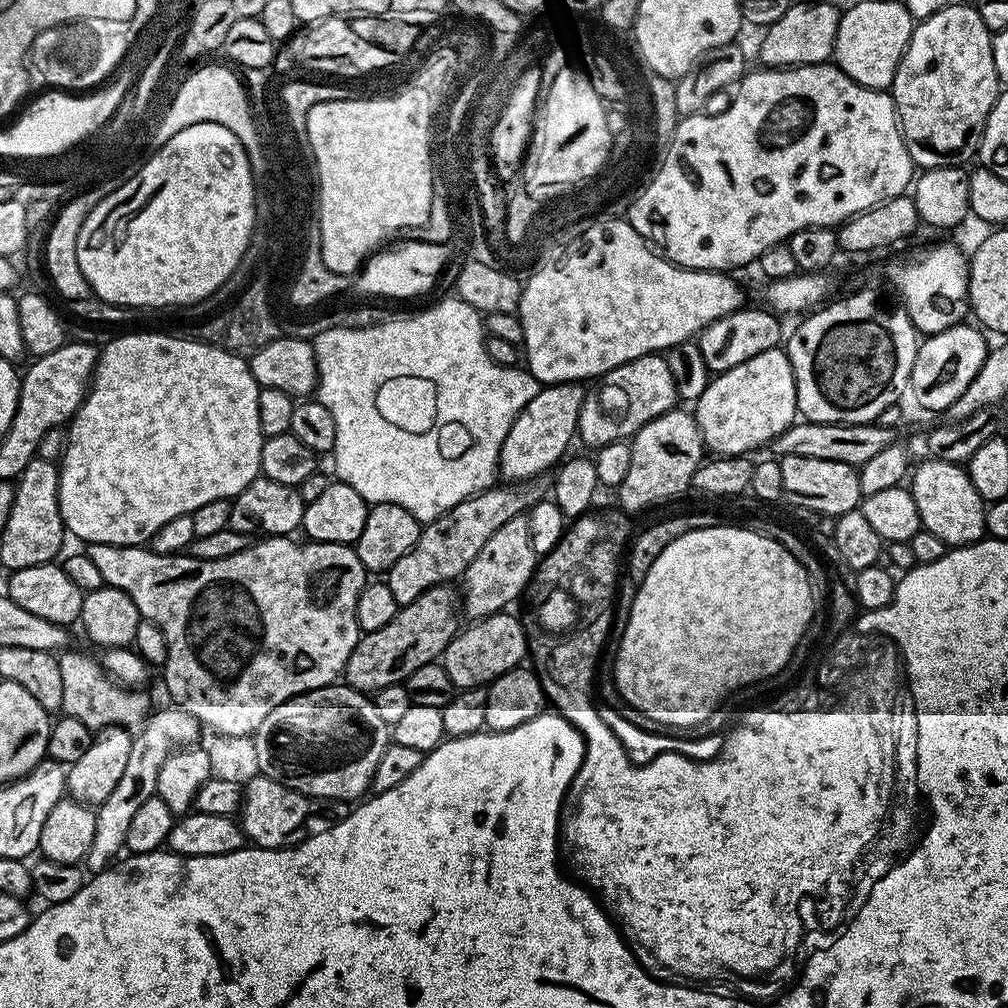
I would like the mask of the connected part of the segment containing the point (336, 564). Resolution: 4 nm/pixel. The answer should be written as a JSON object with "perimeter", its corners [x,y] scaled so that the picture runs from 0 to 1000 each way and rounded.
{"perimeter":[[[280,532],[262,534],[257,538],[247,539],[246,543],[241,544],[236,550],[228,550],[228,554],[216,554],[215,556],[197,556],[195,552],[189,550],[166,552],[151,547],[147,542],[86,541],[85,551],[89,554],[89,558],[93,558],[93,562],[97,562],[104,580],[129,589],[133,601],[137,601],[140,612],[153,617],[153,621],[157,621],[161,625],[161,629],[165,629],[167,652],[163,658],[161,670],[163,670],[163,679],[167,682],[168,688],[171,689],[170,697],[183,706],[188,706],[191,712],[198,715],[203,723],[210,722],[206,724],[219,731],[250,730],[268,704],[285,698],[302,688],[330,678],[340,668],[351,641],[357,636],[359,628],[357,619],[353,616],[353,602],[355,601],[355,589],[359,589],[363,578],[363,568],[352,543],[344,540],[315,540],[313,538],[293,540],[292,537],[293,535]]]}

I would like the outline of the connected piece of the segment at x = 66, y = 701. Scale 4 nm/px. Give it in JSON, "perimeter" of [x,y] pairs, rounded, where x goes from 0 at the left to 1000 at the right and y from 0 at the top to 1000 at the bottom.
{"perimeter":[[[64,646],[59,650],[59,665],[62,667],[63,700],[64,709],[82,716],[92,726],[117,719],[128,724],[138,723],[147,712],[151,700],[141,685],[126,684],[111,676],[95,656],[79,647]]]}

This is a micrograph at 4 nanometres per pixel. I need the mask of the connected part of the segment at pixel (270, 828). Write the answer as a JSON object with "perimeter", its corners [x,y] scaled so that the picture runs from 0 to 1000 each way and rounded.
{"perimeter":[[[256,769],[241,779],[240,801],[236,807],[236,816],[242,828],[256,841],[288,841],[299,837],[309,829],[323,827],[335,815],[345,811],[347,798],[344,794],[316,794],[288,784],[280,776]]]}

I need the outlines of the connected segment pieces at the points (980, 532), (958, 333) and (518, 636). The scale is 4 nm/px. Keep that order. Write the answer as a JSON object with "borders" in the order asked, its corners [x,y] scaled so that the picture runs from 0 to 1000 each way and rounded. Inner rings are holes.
{"borders":[[[[924,454],[918,457],[918,460],[913,460],[910,464],[908,461],[903,472],[903,487],[907,502],[911,502],[916,527],[931,530],[931,534],[935,534],[935,538],[941,542],[969,540],[977,535],[978,497],[970,490],[970,486],[966,486],[966,478],[962,478],[959,467],[953,461],[942,458]]],[[[947,321],[945,325],[939,325],[926,333],[917,333],[912,338],[907,355],[903,393],[921,409],[939,410],[940,404],[954,395],[958,383],[966,379],[966,371],[974,367],[974,359],[978,359],[982,341],[976,338],[977,330],[971,324],[961,321]]],[[[507,606],[492,607],[488,611],[473,614],[465,623],[457,622],[452,631],[442,641],[438,658],[446,677],[453,684],[475,683],[487,680],[507,663],[515,663],[521,658],[524,647],[524,633],[520,629],[519,618],[507,611]]]]}

